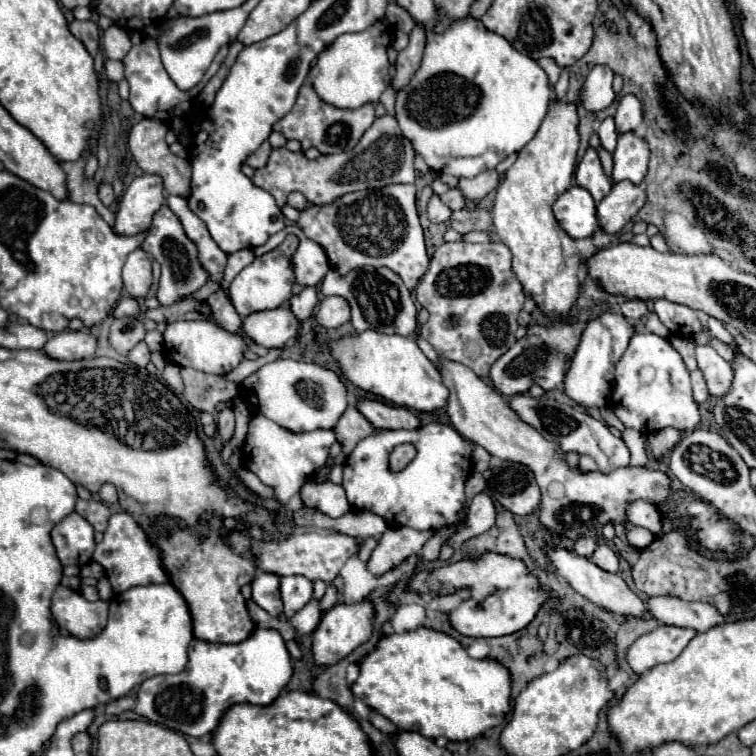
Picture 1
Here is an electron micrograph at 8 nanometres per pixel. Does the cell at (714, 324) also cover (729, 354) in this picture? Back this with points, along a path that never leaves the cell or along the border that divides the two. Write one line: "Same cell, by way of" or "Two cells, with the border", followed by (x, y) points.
Two cells, with the border (712, 336), (715, 336), (717, 339), (720, 339), (725, 343), (736, 344)

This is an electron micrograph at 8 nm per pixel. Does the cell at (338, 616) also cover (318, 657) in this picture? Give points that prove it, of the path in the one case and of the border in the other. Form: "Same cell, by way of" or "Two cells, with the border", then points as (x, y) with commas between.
Same cell, by way of (342, 629)

